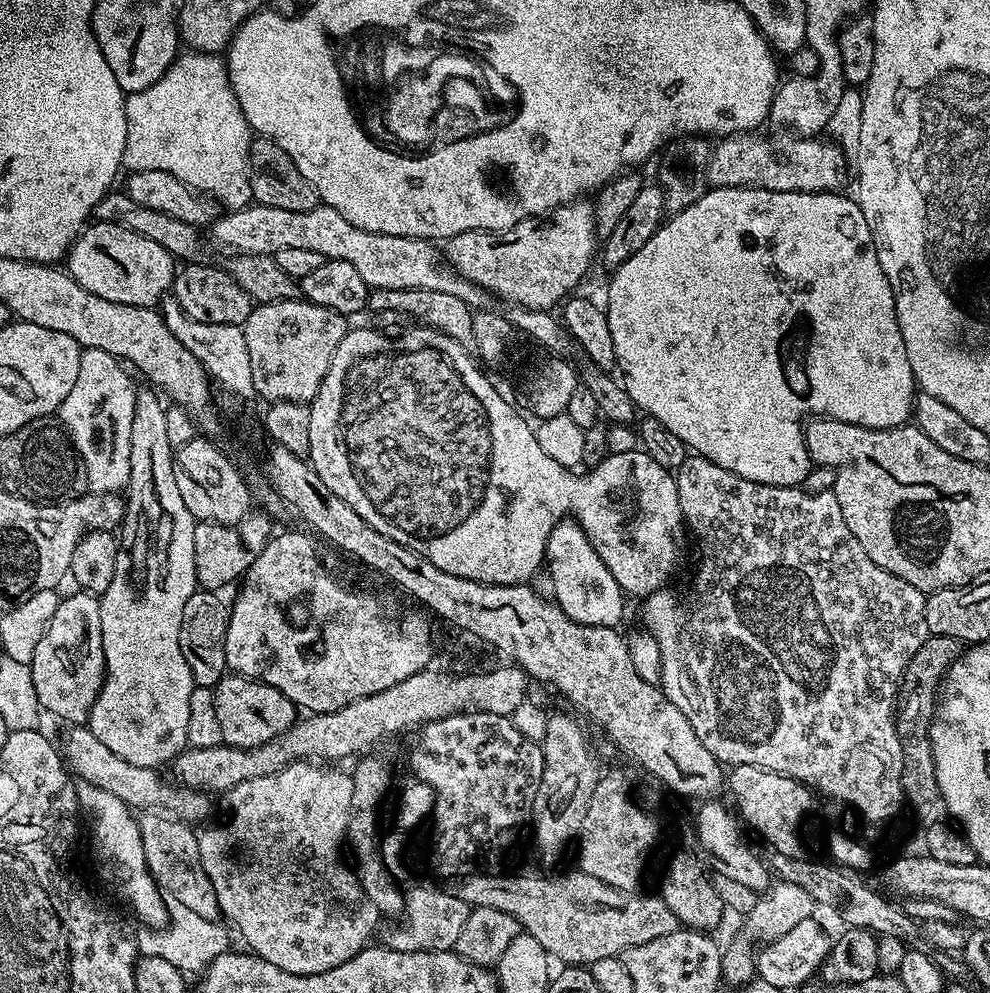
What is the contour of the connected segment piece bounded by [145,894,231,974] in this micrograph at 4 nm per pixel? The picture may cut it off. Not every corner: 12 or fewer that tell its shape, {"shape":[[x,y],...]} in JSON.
{"shape":[[170,895],[145,951],[201,973],[231,947],[219,921]]}

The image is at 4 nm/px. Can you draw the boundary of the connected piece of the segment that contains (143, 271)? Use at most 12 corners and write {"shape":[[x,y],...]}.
{"shape":[[92,222],[66,271],[98,298],[150,308],[178,264],[124,224]]}

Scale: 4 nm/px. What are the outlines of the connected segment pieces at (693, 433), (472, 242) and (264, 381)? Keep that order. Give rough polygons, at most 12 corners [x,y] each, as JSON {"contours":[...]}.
{"contours":[[[712,188],[611,273],[633,404],[750,482],[918,385],[844,194]],[[591,203],[449,236],[447,267],[555,309],[598,252]],[[256,304],[242,327],[256,396],[311,405],[341,312]]]}

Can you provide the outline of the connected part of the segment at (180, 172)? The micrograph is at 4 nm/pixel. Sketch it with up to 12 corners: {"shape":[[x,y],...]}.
{"shape":[[219,55],[124,101],[129,173],[253,203],[248,119]]}

